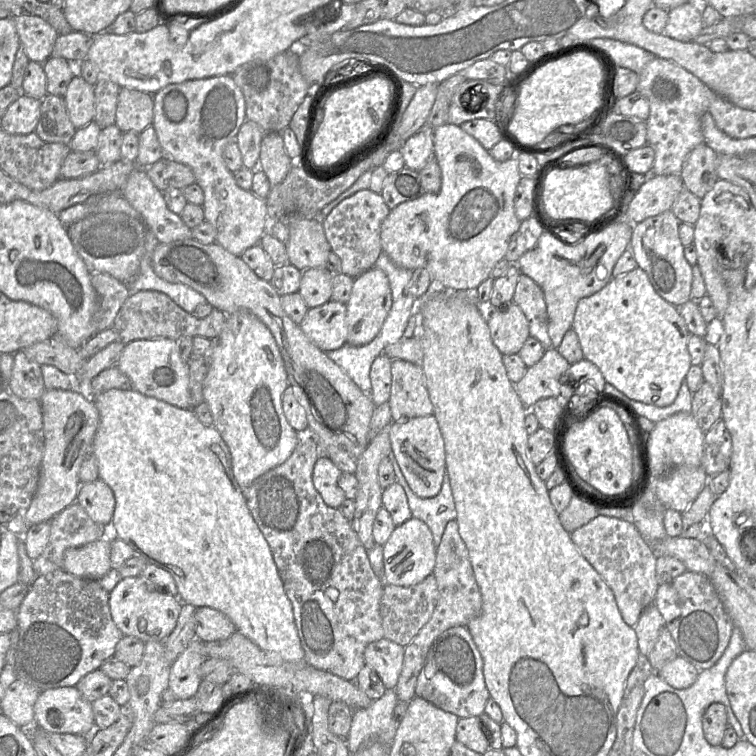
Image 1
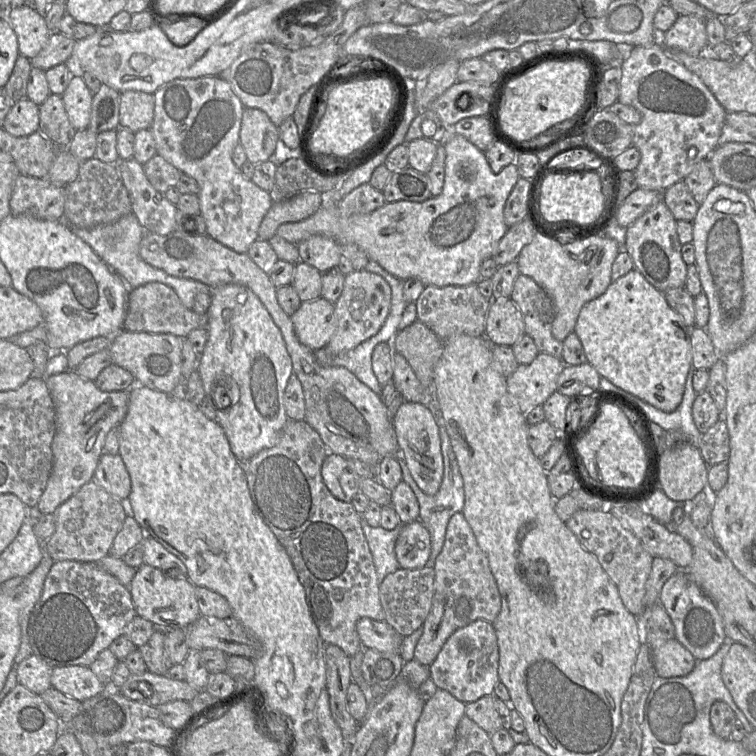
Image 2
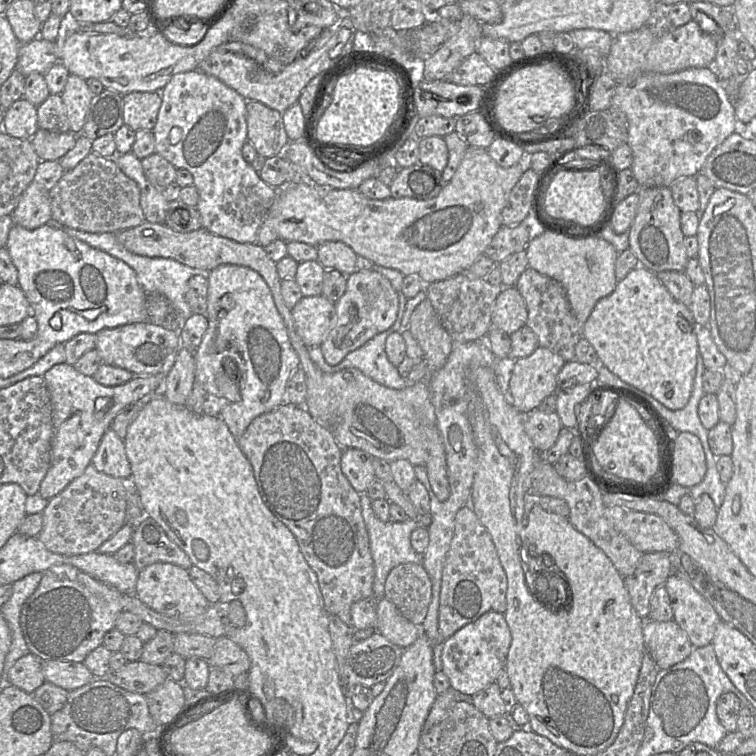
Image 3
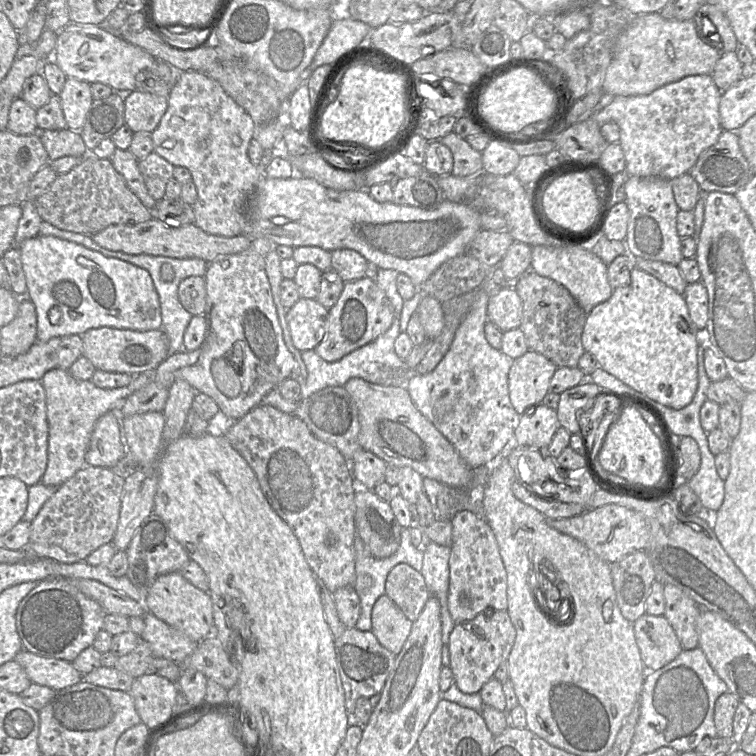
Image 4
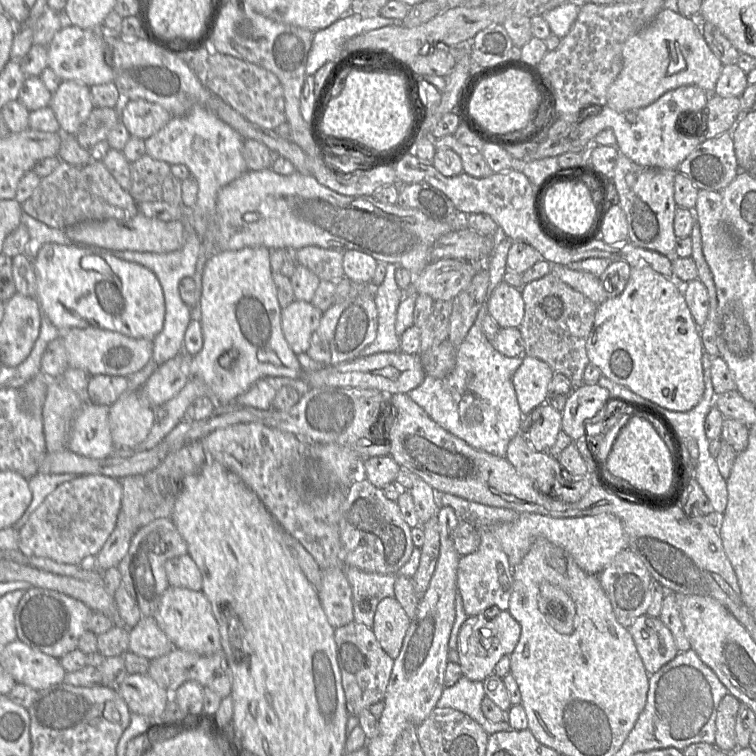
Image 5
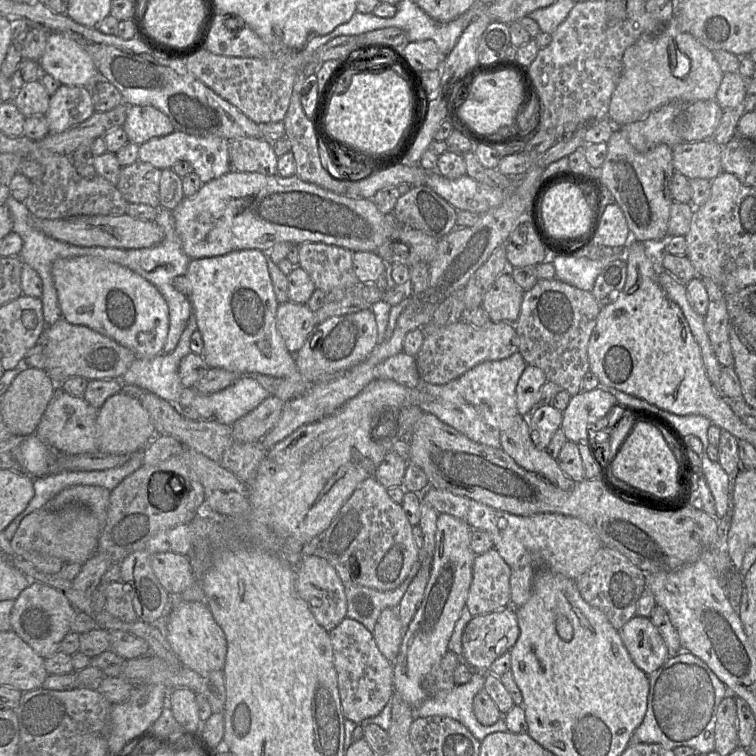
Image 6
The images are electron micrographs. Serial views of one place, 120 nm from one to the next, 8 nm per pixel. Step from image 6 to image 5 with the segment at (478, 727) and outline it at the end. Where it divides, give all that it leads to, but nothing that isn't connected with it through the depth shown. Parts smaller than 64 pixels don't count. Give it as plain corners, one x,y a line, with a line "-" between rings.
462,675
452,687
444,687
436,708
453,708
468,715
488,735
511,730
506,719
499,723
492,723
485,718
481,709
481,703
485,696
483,682
471,681

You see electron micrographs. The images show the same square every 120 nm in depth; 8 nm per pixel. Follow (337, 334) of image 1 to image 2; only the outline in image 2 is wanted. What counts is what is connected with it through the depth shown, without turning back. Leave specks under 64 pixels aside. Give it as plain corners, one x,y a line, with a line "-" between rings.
323,296
302,302
291,319
299,341
312,351
327,346
336,329
335,306

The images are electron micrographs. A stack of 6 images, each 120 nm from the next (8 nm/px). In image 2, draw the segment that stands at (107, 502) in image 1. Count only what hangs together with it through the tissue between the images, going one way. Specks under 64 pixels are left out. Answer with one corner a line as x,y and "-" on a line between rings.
103,453
92,480
117,500
121,501
130,494
130,475
119,454

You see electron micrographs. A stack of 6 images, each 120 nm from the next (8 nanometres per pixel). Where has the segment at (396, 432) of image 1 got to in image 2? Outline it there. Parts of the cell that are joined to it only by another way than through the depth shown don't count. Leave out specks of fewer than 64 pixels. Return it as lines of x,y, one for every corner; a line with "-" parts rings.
403,401
392,423
399,454
413,479
425,494
436,494
442,482
444,464
439,429
431,407
422,403

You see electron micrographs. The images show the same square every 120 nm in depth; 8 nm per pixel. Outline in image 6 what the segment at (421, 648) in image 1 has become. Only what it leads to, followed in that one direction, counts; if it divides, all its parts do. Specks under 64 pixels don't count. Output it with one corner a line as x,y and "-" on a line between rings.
495,548
476,555
472,574
466,601
472,616
511,606
510,567

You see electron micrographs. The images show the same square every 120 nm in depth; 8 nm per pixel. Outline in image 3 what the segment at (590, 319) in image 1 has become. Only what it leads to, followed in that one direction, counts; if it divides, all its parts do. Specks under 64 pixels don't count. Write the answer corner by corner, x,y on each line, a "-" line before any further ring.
643,266
618,281
615,290
600,299
582,327
582,337
595,349
599,363
622,381
652,396
671,410
684,408
691,396
699,352
699,325
689,307
677,301
654,273

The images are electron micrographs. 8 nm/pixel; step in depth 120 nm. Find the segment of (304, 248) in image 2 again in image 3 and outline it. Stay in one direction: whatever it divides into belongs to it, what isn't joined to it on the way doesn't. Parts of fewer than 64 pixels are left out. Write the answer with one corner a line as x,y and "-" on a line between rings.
324,242
317,246
317,261
325,269
336,269
345,276
356,272
356,253
343,242

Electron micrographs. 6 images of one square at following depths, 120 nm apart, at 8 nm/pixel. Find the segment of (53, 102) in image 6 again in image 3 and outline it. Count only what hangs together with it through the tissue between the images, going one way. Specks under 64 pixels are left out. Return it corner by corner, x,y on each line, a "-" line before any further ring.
70,74
60,95
66,108
70,131
81,134
94,94
85,79

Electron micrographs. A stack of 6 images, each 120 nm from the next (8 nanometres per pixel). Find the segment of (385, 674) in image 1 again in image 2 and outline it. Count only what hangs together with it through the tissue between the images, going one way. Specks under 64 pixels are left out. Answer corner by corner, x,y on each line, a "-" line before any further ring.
363,617
357,622
356,631
362,647
401,655
402,637
385,621
376,621

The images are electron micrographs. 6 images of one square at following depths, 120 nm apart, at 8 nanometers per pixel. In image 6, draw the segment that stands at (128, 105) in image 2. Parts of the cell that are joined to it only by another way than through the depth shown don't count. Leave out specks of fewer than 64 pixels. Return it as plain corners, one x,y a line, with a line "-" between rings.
151,105
129,106
122,127
128,140
137,145
176,131
169,117

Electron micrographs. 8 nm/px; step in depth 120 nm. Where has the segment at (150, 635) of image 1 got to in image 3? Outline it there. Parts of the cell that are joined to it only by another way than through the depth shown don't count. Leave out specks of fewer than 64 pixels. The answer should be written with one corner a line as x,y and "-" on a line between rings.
155,563
139,572
136,584
136,597
155,612
178,620
200,617
210,605
205,596
192,582
187,570
169,563

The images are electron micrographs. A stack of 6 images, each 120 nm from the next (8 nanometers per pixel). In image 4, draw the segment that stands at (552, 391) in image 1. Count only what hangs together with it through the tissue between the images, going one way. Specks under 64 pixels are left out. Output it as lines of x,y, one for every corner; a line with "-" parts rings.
528,350
524,355
514,359
508,374
509,396
519,415
531,406
542,404
543,398
549,392
549,385
557,368
551,360
533,350

